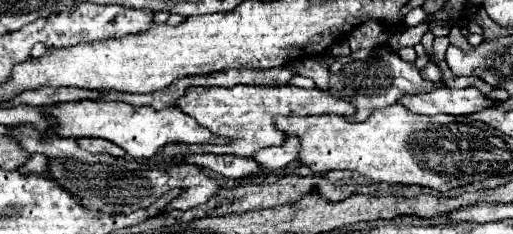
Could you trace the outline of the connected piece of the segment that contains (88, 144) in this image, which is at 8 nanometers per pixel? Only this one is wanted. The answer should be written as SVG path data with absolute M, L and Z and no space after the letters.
M82 137L78 139L78 143L90 151L90 153L108 153L108 155L114 155L114 157L126 157L124 149L120 149L116 143L108 141L108 139L96 139L96 137Z

